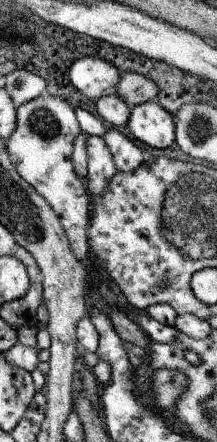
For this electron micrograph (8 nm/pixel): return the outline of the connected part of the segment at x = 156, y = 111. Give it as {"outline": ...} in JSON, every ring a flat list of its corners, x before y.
{"outline":[[156,100,135,105,126,124,129,132,151,148,167,148,175,142,176,124,168,109]]}

